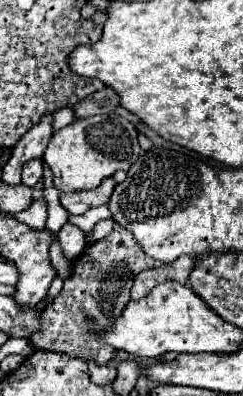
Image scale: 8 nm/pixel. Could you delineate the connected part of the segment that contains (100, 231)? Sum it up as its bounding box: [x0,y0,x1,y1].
[93,217,113,241]

